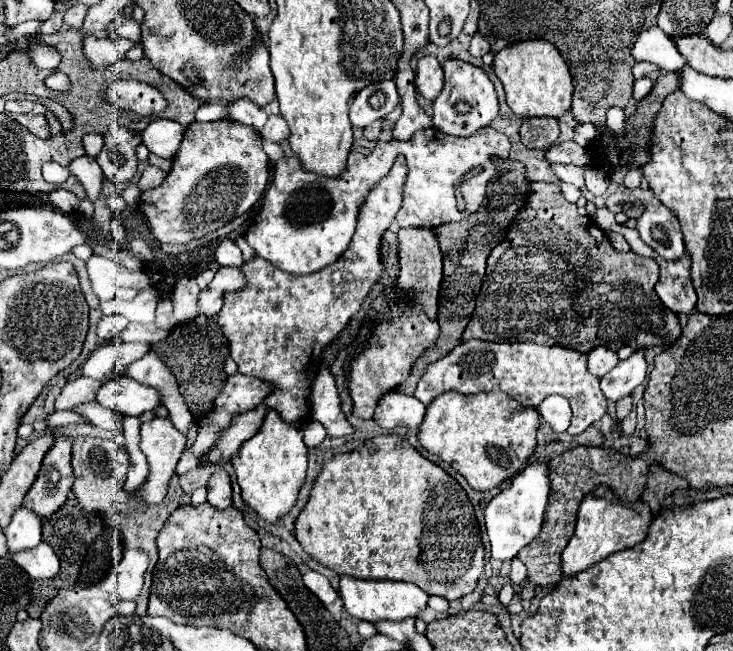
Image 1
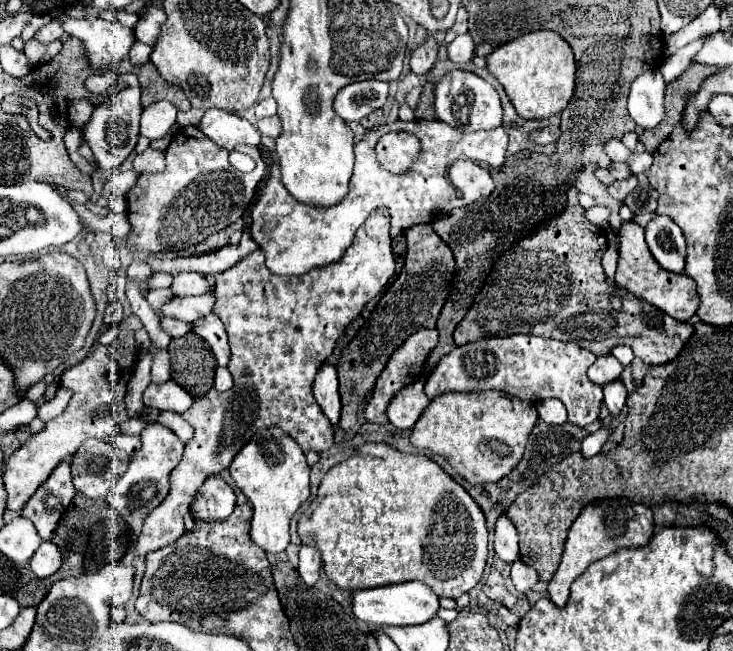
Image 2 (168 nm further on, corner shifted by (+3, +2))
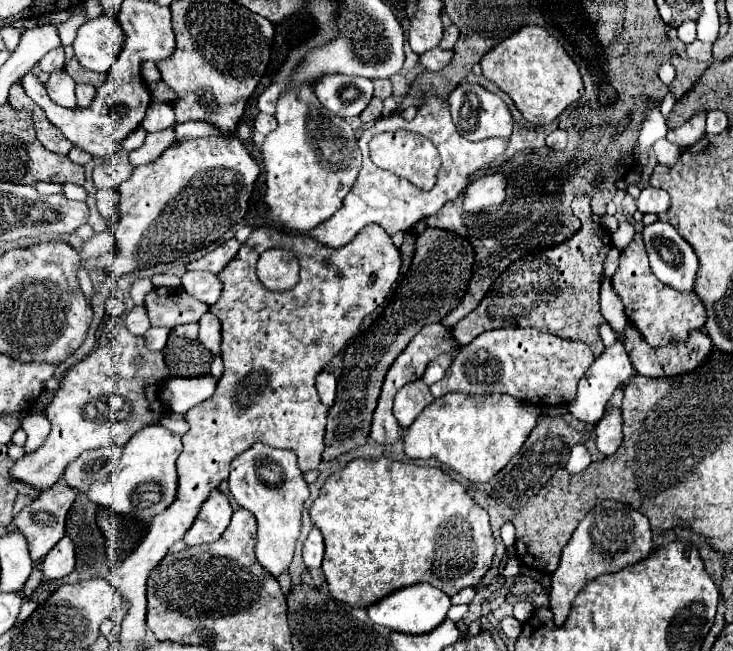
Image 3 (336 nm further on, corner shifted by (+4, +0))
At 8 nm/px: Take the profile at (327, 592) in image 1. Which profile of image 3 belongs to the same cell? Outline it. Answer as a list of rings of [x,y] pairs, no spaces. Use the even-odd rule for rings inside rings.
[[[317,528],[311,530],[311,534],[307,536],[305,544],[303,544],[303,560],[305,566],[309,570],[313,568],[321,568],[321,560],[323,560],[323,536]]]

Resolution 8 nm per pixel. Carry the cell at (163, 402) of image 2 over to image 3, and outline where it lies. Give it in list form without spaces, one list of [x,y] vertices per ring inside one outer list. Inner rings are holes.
[[[211,376],[201,378],[171,378],[167,380],[165,392],[163,392],[163,404],[171,412],[185,414],[193,406],[205,402],[215,392],[215,380]]]

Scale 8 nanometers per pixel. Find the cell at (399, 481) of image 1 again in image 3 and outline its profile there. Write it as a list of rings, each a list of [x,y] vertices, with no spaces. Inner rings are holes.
[[[385,456],[351,460],[345,468],[325,480],[309,516],[325,540],[325,558],[321,568],[329,592],[335,600],[349,606],[367,608],[387,594],[415,582],[427,582],[447,596],[453,596],[463,588],[479,586],[495,554],[487,510],[467,494],[461,482],[435,466],[415,466],[395,462]]]

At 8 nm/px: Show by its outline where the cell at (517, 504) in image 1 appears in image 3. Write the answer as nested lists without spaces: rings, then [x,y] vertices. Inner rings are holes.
[[[511,522],[503,524],[503,528],[501,528],[501,540],[503,540],[503,546],[505,546],[507,552],[515,546],[515,528],[513,528]]]

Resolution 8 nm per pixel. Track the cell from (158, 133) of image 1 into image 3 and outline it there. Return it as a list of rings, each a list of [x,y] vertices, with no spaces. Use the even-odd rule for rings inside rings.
[[[153,102],[147,108],[147,114],[141,122],[141,126],[147,132],[159,132],[163,128],[169,128],[171,124],[175,124],[175,112],[173,112],[173,106],[165,102]]]

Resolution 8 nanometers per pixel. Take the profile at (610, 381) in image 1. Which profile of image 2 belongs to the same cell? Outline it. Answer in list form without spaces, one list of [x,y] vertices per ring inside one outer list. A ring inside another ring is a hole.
[[[620,380],[604,386],[604,404],[606,404],[610,416],[618,416],[622,412],[626,396],[628,396],[628,392]]]

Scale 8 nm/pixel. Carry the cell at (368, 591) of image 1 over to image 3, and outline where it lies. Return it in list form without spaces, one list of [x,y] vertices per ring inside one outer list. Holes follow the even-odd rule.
[[[423,582],[423,584],[413,584],[413,586],[405,586],[401,590],[395,590],[389,596],[385,596],[383,600],[371,604],[367,608],[367,616],[371,622],[387,626],[389,630],[395,630],[395,632],[425,634],[425,632],[431,632],[433,628],[437,628],[445,620],[449,606],[451,606],[451,600],[441,590]]]

